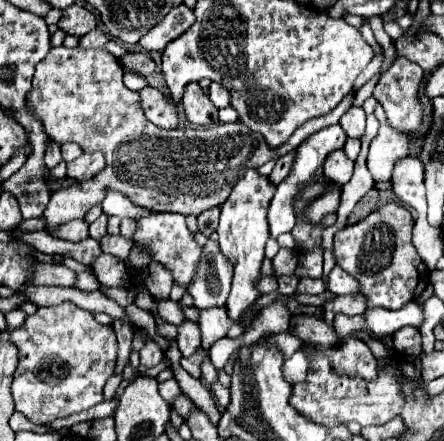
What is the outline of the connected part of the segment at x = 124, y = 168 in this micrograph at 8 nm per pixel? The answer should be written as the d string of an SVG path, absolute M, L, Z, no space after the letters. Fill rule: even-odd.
M56 46L48 52L48 56L36 64L36 74L32 78L32 90L28 94L28 104L30 108L36 112L36 116L42 120L44 124L44 132L48 134L50 140L64 144L64 142L76 142L84 152L96 152L102 150L106 156L106 168L102 172L98 172L94 178L74 184L70 188L62 188L52 192L50 202L42 214L42 218L46 220L46 232L50 236L54 236L54 230L70 220L76 218L84 218L84 214L94 206L100 204L104 198L104 188L114 188L124 192L126 196L130 196L130 200L138 206L156 210L156 212L180 212L184 216L194 214L200 216L200 212L214 208L214 206L222 206L228 198L228 194L232 192L236 180L240 180L240 176L244 176L244 172L248 168L260 168L264 162L268 162L274 156L282 156L294 148L300 146L300 142L304 142L308 136L312 136L314 132L330 126L330 124L338 124L340 116L352 106L352 100L356 96L356 92L350 92L350 96L344 96L344 100L326 116L320 116L316 120L308 120L308 124L300 126L286 144L282 144L276 150L270 150L264 136L260 136L258 132L252 132L246 124L240 122L230 122L230 124L214 124L210 128L172 128L172 130L164 130L154 126L144 112L140 110L140 102L138 102L138 92L132 92L124 86L122 82L122 74L124 70L120 68L118 60L104 48L66 48L66 46Z

